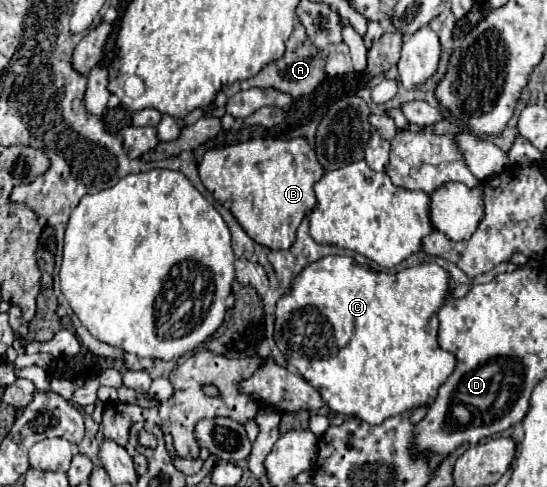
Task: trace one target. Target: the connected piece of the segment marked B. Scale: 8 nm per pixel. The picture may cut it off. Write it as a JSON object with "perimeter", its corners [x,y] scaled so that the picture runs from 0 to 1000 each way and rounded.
{"perimeter":[[[556,279],[534,287],[461,283],[410,304],[388,304],[373,316],[362,349],[369,378],[380,394],[388,394],[391,411],[410,419],[428,439],[435,460],[453,476],[461,493],[497,513],[527,513],[541,497],[541,472],[548,456],[578,427],[574,378],[592,361],[592,345],[578,329],[578,308]]]}

